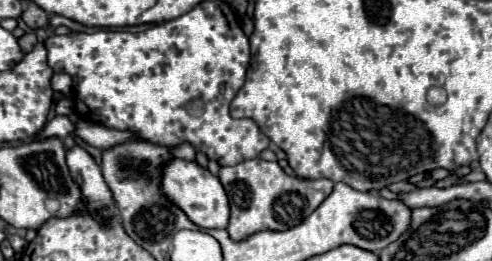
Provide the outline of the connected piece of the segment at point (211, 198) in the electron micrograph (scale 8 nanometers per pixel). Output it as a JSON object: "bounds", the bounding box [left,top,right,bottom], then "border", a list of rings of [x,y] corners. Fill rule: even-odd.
{"bounds":[163,158,229,228],"border":[[[175,158],[165,164],[163,172],[163,194],[173,200],[191,222],[195,222],[199,228],[225,228],[229,222],[229,200],[227,194],[219,182],[217,176],[213,176],[209,170],[199,168],[197,162],[185,162],[181,158]]]}

